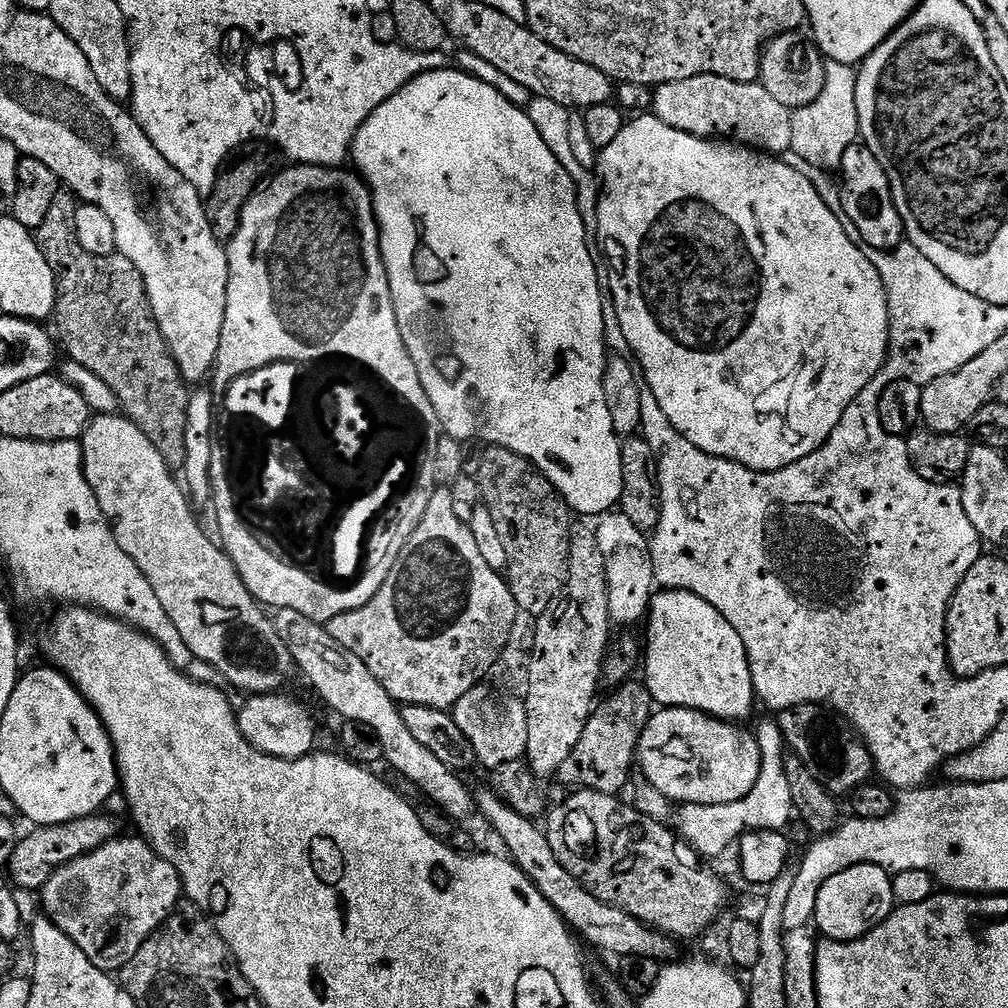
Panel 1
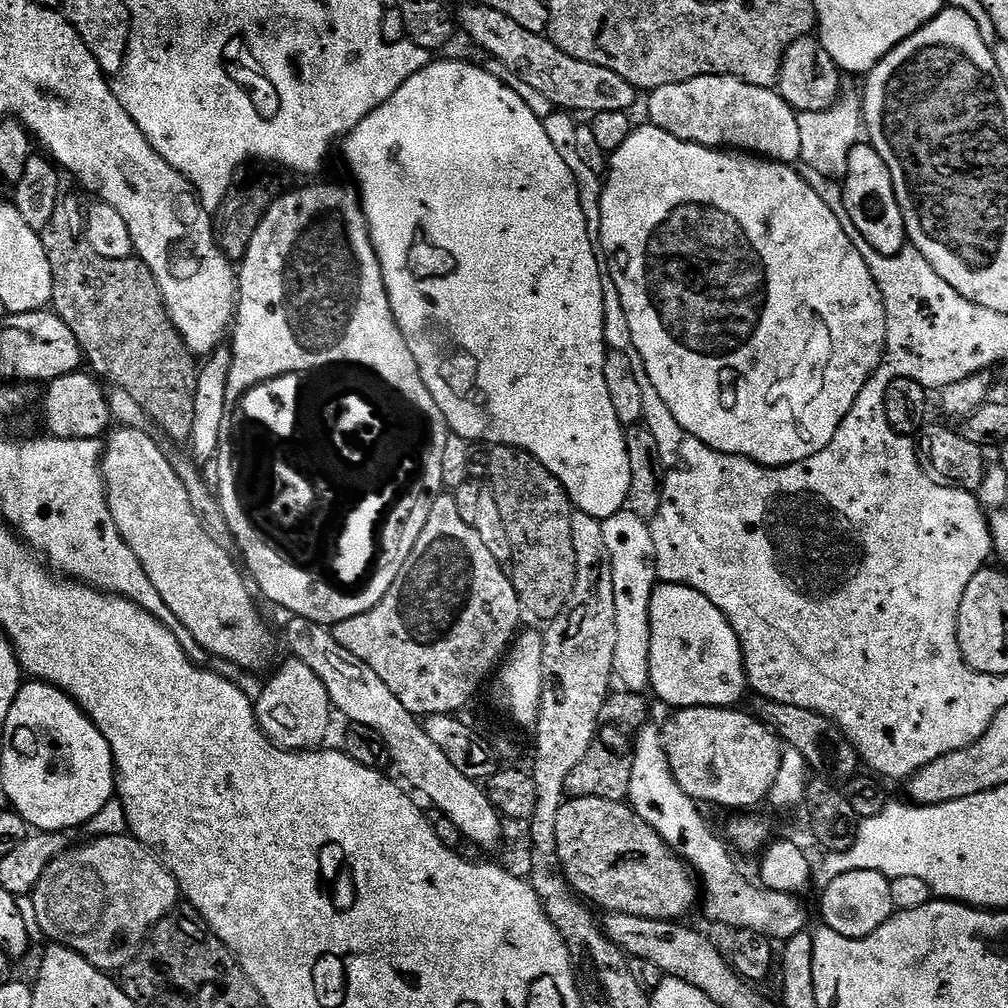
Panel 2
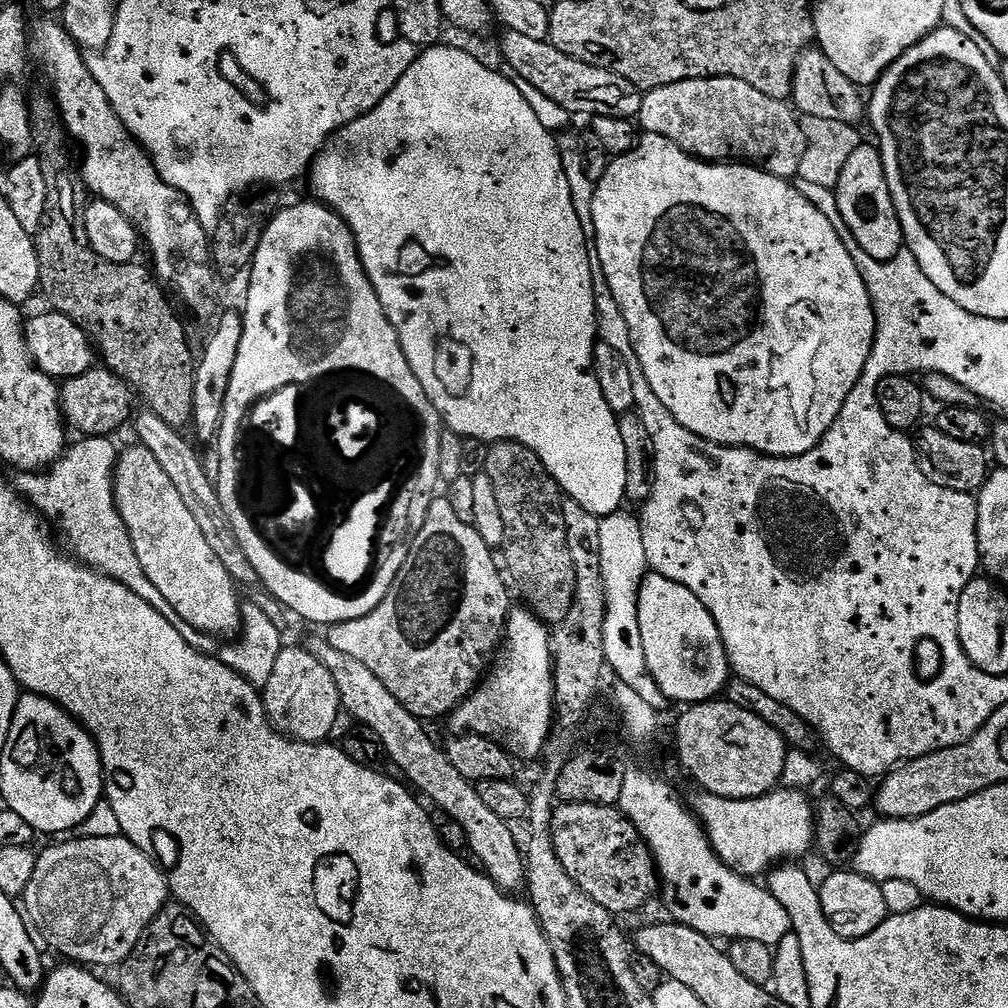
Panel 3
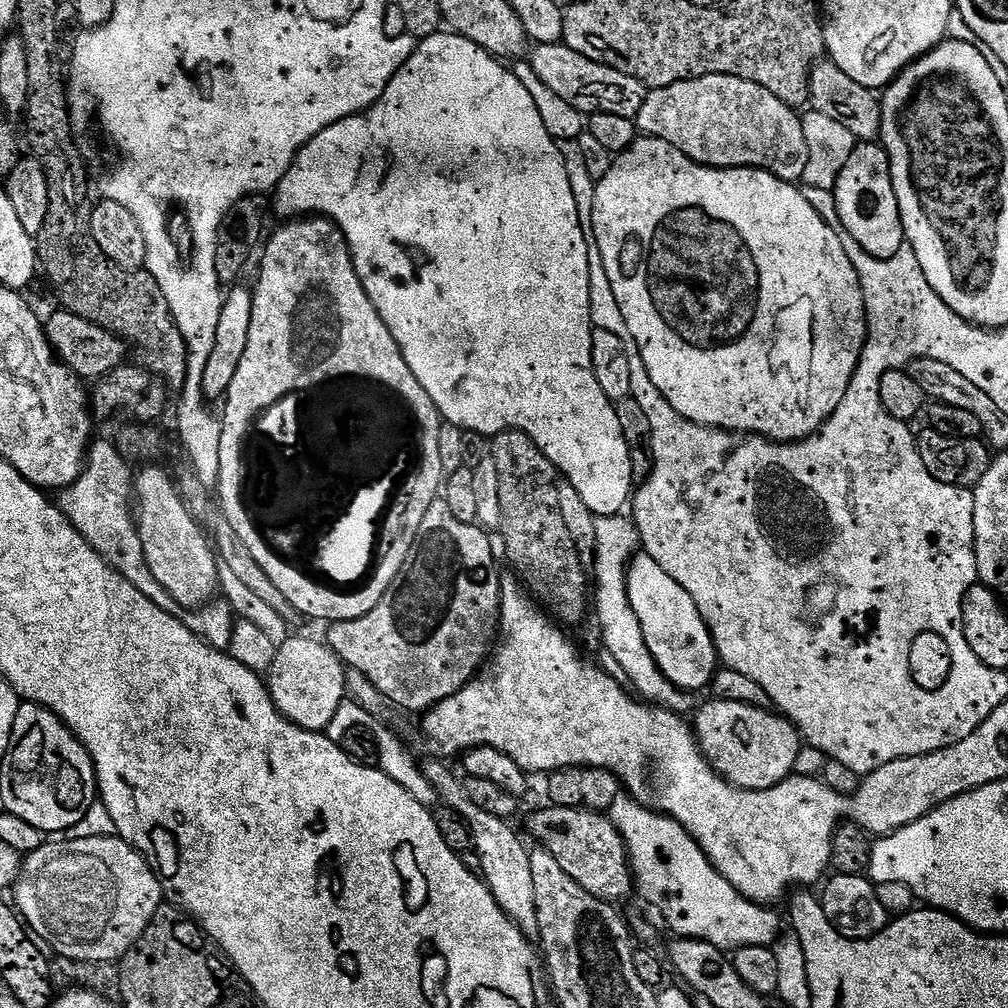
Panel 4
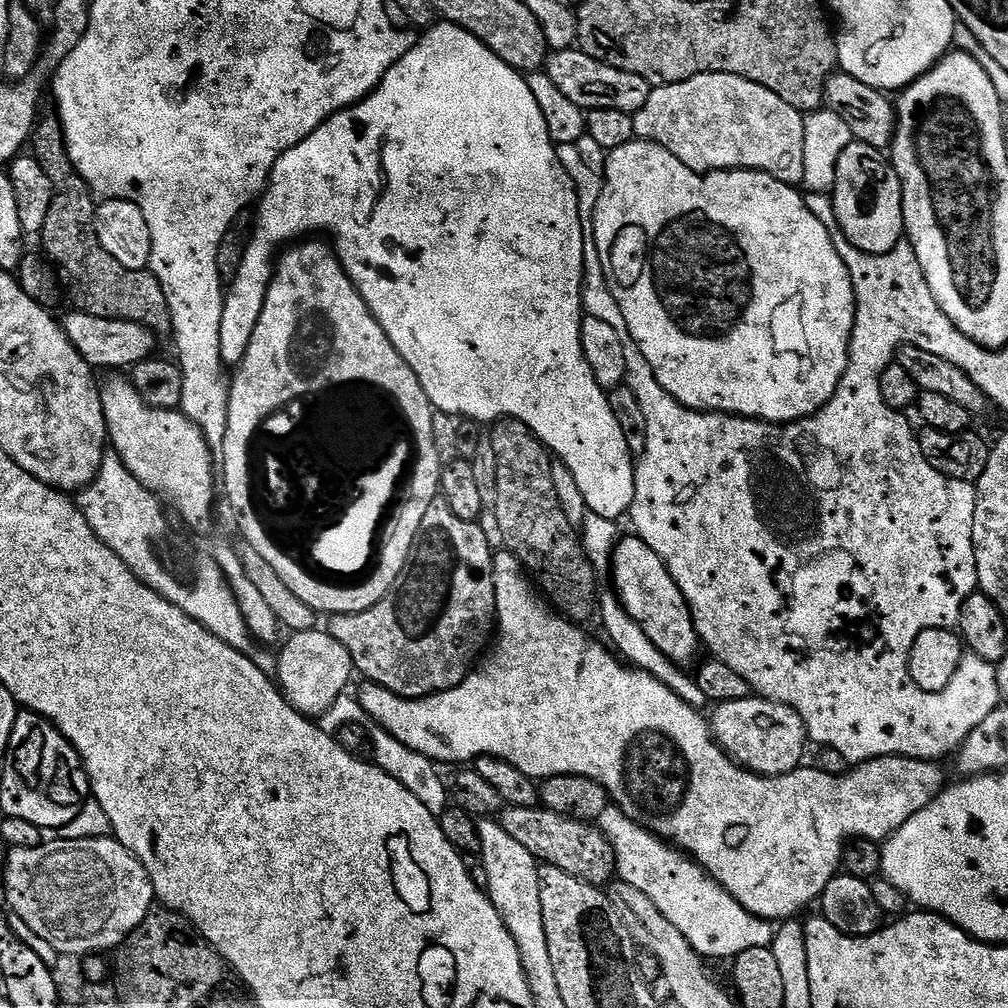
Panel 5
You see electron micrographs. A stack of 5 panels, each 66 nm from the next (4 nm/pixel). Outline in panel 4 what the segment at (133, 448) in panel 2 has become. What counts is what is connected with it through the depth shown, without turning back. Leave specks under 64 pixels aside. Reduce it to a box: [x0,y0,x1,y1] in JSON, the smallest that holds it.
[134,468,218,609]

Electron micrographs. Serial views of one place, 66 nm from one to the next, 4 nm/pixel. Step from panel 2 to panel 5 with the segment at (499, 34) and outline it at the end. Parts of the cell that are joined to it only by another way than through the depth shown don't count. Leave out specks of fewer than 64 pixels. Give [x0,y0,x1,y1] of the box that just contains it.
[546,48,653,114]

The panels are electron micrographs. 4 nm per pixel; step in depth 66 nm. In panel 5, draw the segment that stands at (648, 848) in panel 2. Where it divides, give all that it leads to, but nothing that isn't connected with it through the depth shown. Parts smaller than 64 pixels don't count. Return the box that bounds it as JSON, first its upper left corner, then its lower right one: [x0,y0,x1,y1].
[498,806,616,886]

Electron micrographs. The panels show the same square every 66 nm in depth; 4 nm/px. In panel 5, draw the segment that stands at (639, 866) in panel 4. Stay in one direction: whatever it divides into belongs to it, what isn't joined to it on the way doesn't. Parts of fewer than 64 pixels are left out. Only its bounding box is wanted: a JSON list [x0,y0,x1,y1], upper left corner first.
[598,806,773,962]

